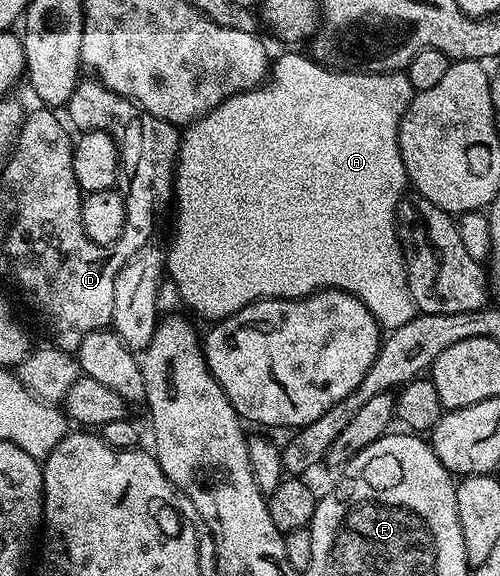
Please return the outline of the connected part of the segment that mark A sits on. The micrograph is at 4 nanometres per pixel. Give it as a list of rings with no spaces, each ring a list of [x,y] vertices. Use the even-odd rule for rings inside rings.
[[[289,49],[286,55],[281,55],[272,60],[271,74],[268,79],[256,87],[254,91],[244,91],[235,97],[231,97],[227,101],[223,101],[215,109],[211,109],[202,117],[196,119],[193,123],[188,124],[184,128],[181,136],[181,152],[177,154],[177,165],[175,168],[175,203],[177,199],[177,228],[173,231],[173,244],[167,247],[167,275],[173,279],[179,287],[179,297],[182,304],[187,308],[190,307],[197,315],[202,315],[208,321],[220,321],[229,318],[230,315],[239,314],[247,305],[254,303],[256,299],[304,299],[306,295],[314,295],[316,291],[322,289],[332,289],[334,291],[346,291],[355,297],[359,297],[359,301],[363,301],[363,305],[367,305],[367,309],[375,317],[377,326],[386,332],[399,329],[399,325],[407,325],[407,321],[411,321],[414,315],[418,314],[417,306],[413,303],[411,297],[411,289],[407,281],[407,273],[405,271],[405,258],[401,252],[401,238],[397,236],[397,228],[399,226],[399,211],[397,215],[397,202],[401,199],[401,194],[407,190],[407,178],[403,165],[403,157],[400,156],[400,145],[397,135],[400,133],[400,121],[404,117],[405,111],[409,107],[414,97],[413,86],[409,80],[408,74],[398,73],[396,71],[386,71],[384,73],[366,73],[363,71],[338,71],[334,68],[327,67],[323,63],[318,63],[316,59],[308,54],[300,55],[300,50]],[[269,95],[269,119],[265,116],[265,98]],[[269,139],[269,151],[209,151],[213,147],[213,143],[265,143]]]

